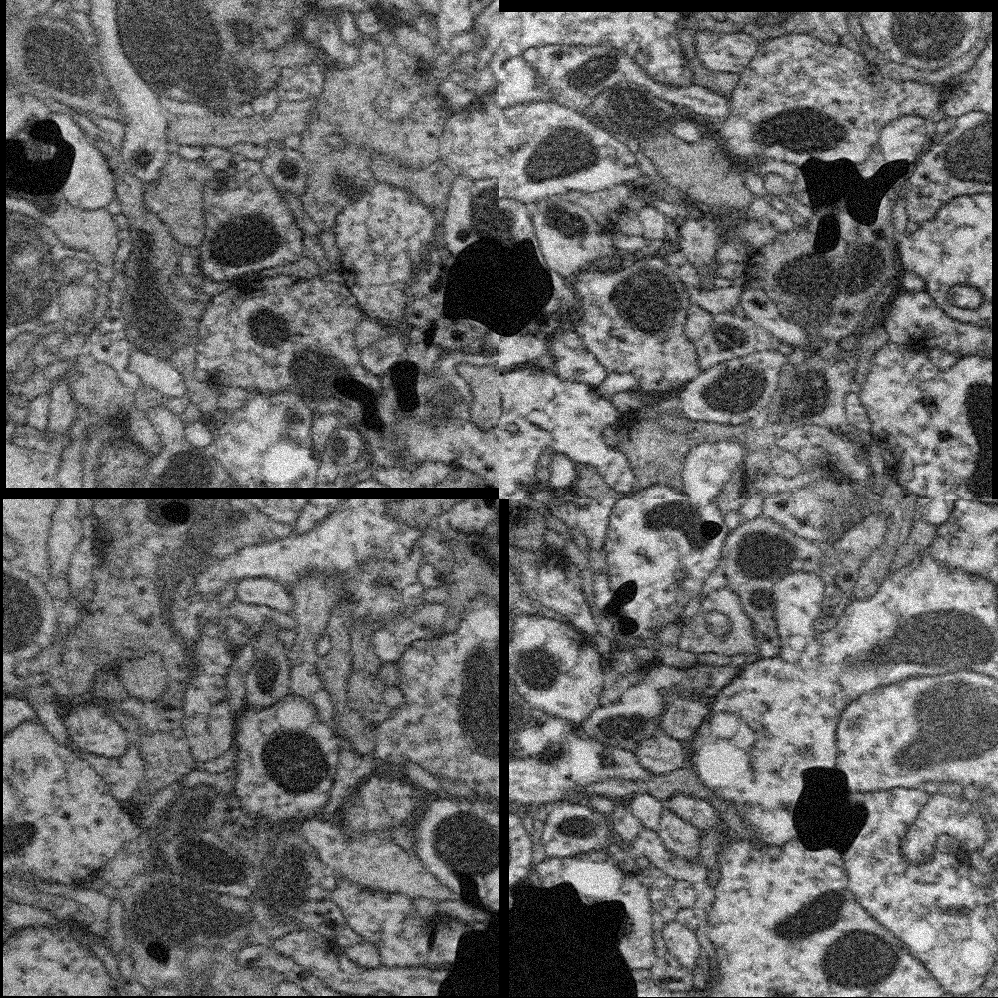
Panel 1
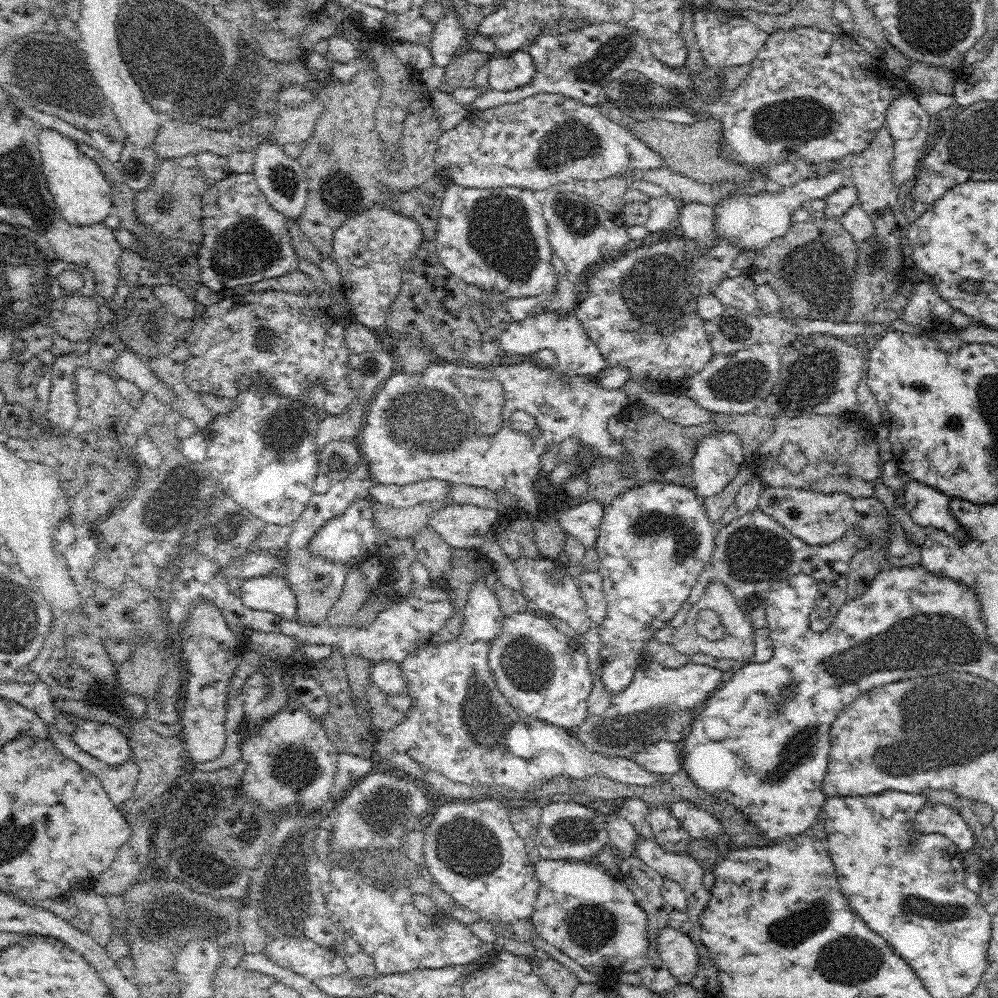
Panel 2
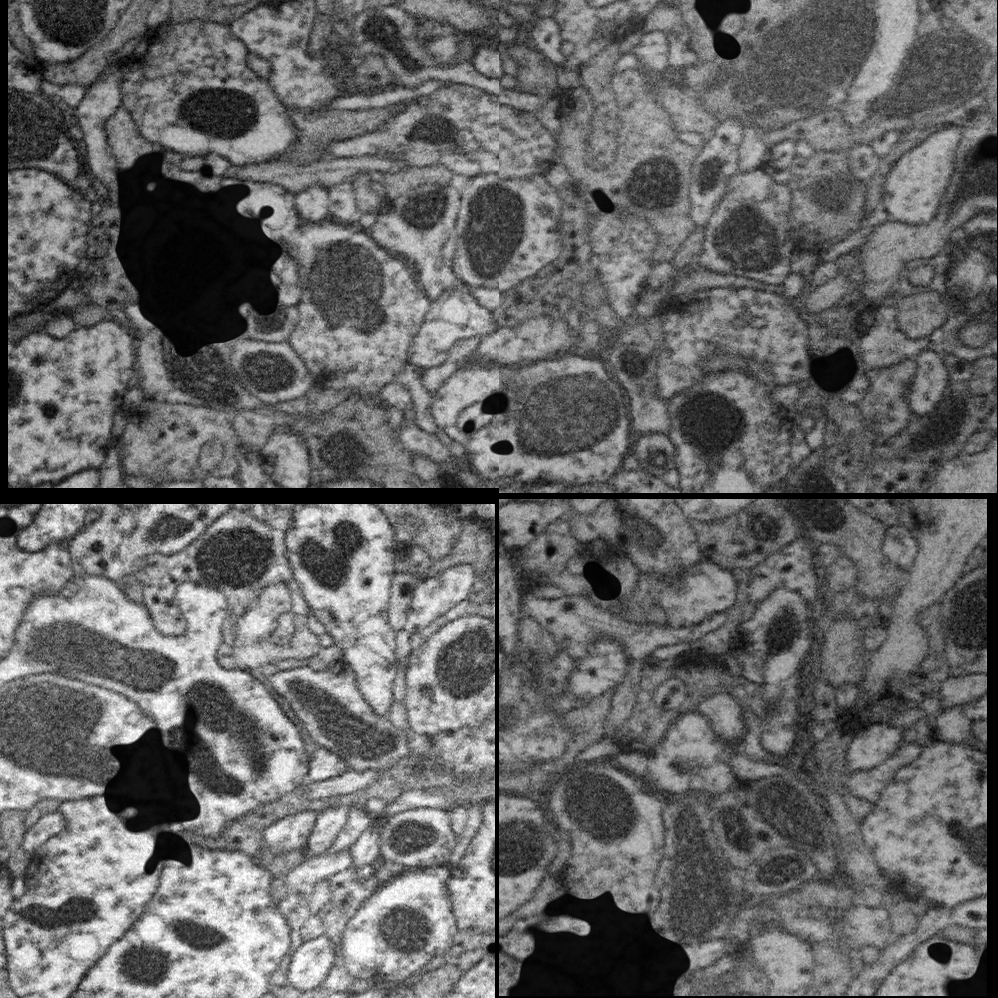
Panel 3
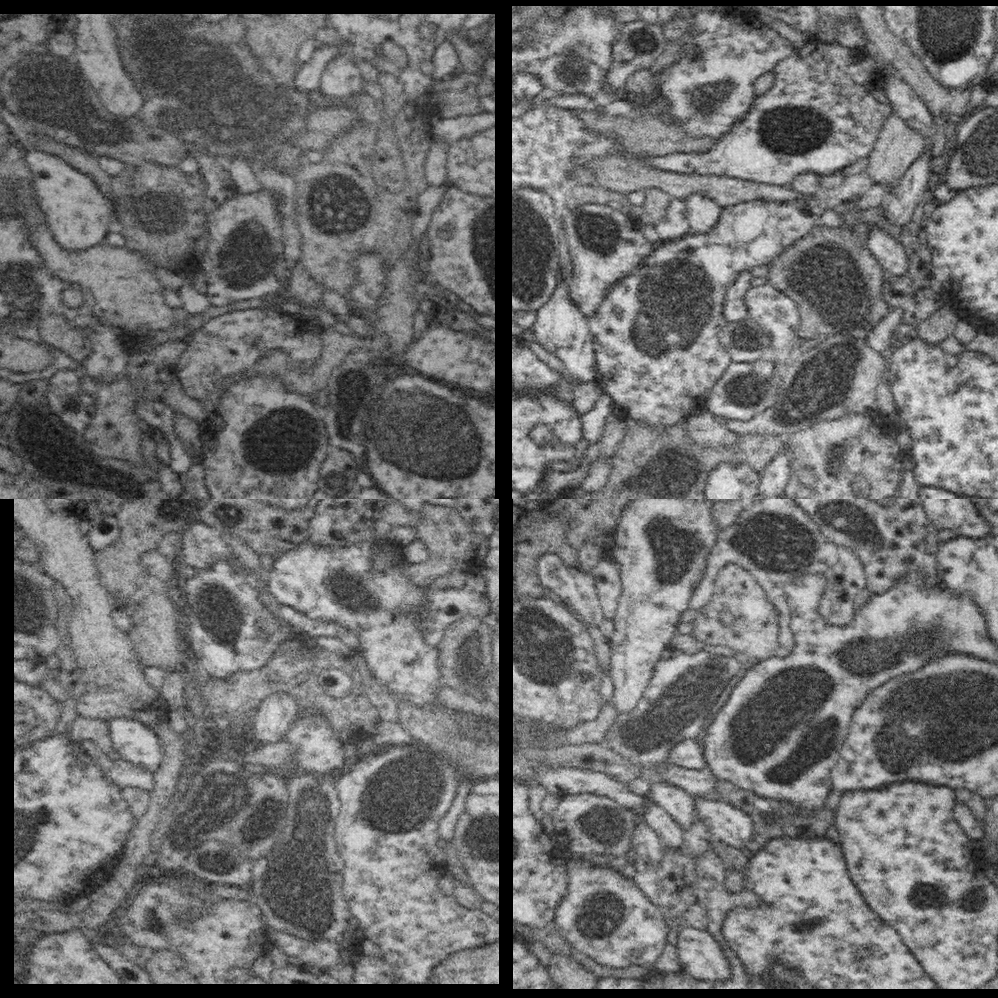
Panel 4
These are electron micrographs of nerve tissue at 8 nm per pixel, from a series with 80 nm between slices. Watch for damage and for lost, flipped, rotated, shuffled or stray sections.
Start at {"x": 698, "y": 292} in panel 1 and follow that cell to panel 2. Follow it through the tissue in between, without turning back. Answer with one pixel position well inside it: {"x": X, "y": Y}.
{"x": 739, "y": 293}

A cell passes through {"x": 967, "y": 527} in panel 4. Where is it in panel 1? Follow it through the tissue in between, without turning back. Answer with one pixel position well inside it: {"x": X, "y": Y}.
{"x": 936, "y": 503}

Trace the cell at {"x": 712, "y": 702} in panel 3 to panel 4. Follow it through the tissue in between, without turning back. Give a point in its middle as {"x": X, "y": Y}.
{"x": 275, "y": 715}

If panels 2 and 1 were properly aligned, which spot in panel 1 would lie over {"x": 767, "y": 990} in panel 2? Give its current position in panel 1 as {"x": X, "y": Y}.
{"x": 777, "y": 988}

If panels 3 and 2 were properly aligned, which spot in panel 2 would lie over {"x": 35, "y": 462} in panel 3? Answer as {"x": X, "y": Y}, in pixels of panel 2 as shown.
{"x": 969, "y": 473}

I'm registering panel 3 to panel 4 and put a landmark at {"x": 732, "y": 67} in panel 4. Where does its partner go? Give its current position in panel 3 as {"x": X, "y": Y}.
{"x": 284, "y": 51}

